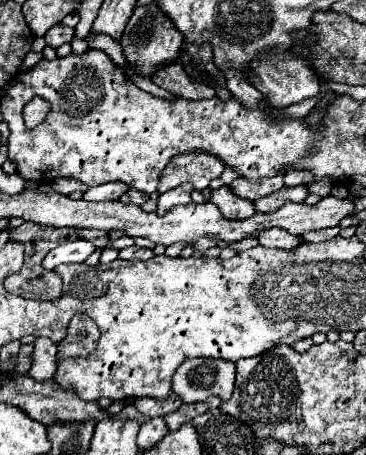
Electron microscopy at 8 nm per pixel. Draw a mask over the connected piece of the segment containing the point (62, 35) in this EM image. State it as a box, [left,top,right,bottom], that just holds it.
[44,23,74,47]

